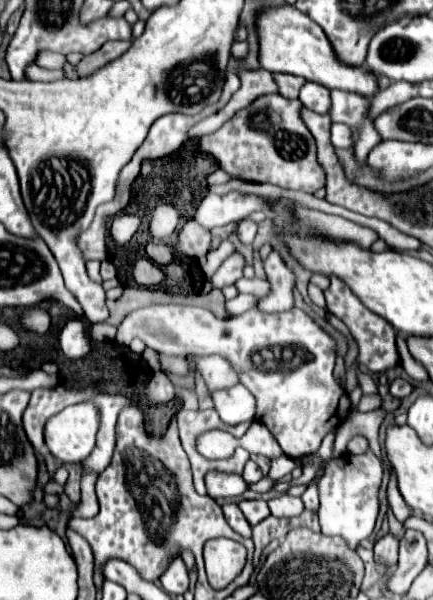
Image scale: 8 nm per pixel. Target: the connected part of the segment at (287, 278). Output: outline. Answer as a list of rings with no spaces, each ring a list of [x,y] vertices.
[[[271,252],[269,258],[265,260],[265,274],[267,274],[267,282],[271,286],[271,290],[267,296],[259,298],[257,310],[265,312],[265,314],[291,310],[293,308],[295,276],[285,266],[285,262],[279,258],[277,252]]]

